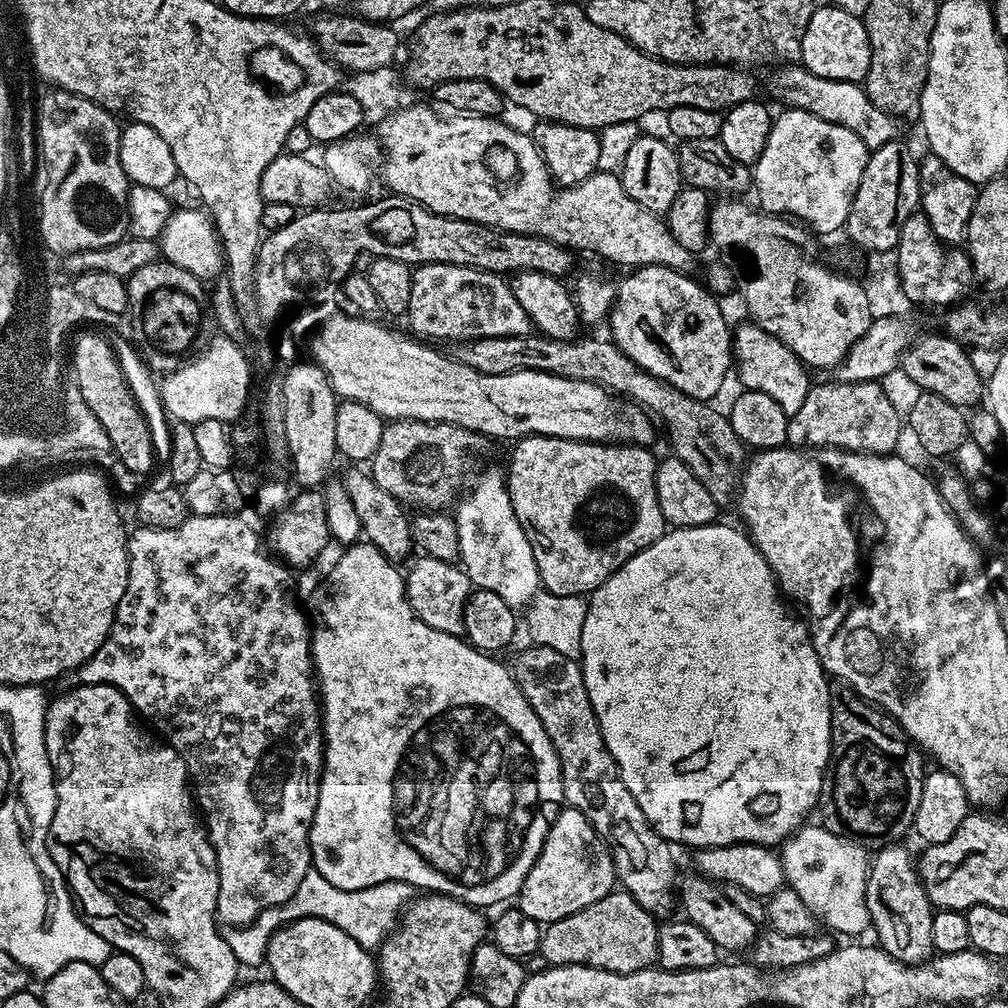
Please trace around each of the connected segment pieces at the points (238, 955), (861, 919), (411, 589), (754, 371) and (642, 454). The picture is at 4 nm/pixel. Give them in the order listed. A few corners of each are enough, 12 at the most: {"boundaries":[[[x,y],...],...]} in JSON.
{"boundaries":[[[310,870],[298,890],[224,940],[245,969],[285,924],[322,918],[369,950],[413,899],[387,880],[338,890]],[[828,828],[783,841],[787,887],[823,927],[870,928],[869,853]],[[420,554],[404,589],[417,618],[463,637],[474,587],[461,565]],[[755,322],[735,325],[734,372],[749,392],[798,414],[800,359]],[[515,441],[543,591],[587,597],[663,536],[644,446]]]}

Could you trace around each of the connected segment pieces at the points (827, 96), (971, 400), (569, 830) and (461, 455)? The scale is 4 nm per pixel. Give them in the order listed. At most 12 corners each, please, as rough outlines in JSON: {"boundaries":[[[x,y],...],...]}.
{"boundaries":[[[799,63],[777,70],[772,92],[846,126],[870,150],[901,139],[901,121],[860,84]],[[917,335],[902,372],[920,392],[961,406],[986,388],[969,349]],[[564,806],[518,907],[547,926],[618,884],[604,838]],[[394,420],[370,475],[405,506],[448,510],[468,451],[456,424]]]}

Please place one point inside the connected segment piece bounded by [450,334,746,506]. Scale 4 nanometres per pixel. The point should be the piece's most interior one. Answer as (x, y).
(701, 437)

